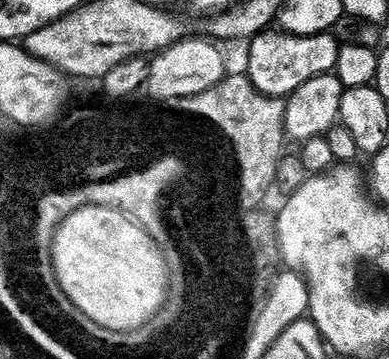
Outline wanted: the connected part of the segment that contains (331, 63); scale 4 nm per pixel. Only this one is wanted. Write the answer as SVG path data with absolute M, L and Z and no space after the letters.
M267 30L249 41L250 69L248 75L265 96L288 98L304 82L317 76L331 75L338 66L340 41L330 32L314 32L310 36L293 36L290 32Z

